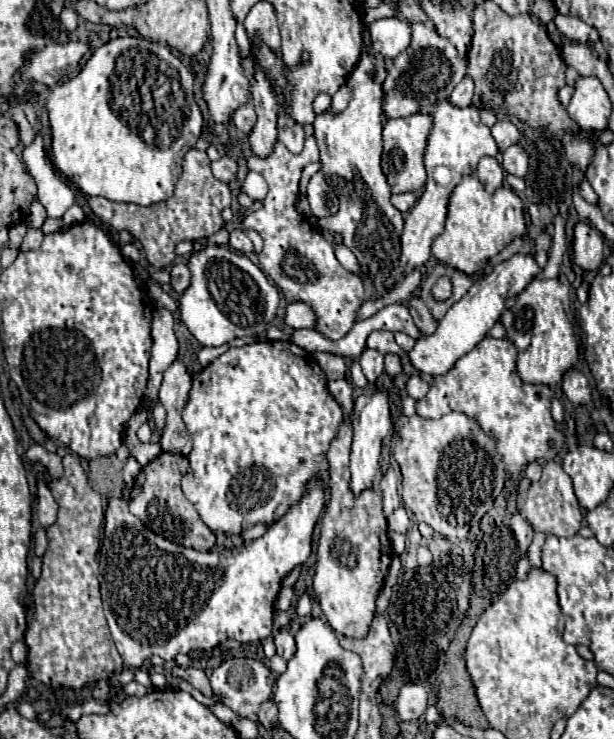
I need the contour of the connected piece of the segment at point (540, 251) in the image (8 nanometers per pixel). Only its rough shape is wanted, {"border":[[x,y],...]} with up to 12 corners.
{"border":[[546,231],[534,239],[534,257],[546,265],[552,239]]}

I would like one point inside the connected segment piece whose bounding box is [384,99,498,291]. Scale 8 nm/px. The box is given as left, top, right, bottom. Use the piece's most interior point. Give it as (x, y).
(458, 139)

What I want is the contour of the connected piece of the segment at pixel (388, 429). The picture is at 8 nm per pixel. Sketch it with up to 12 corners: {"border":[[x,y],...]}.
{"border":[[388,391],[354,401],[352,491],[372,485],[382,435],[392,433]]}

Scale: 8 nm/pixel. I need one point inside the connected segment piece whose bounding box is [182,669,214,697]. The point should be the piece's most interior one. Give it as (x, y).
(196, 678)

